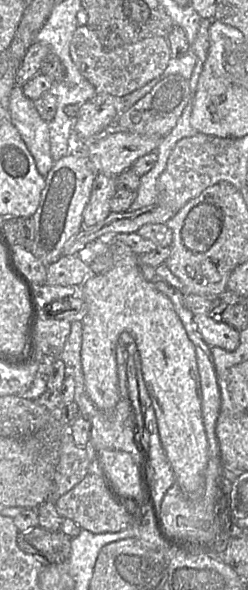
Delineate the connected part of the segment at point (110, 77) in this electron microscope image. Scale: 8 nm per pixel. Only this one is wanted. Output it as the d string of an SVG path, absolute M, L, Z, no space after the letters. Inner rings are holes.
M78 26L69 45L70 57L81 75L94 86L96 93L123 97L160 76L171 59L167 37L151 37L106 51L97 35L87 26Z

